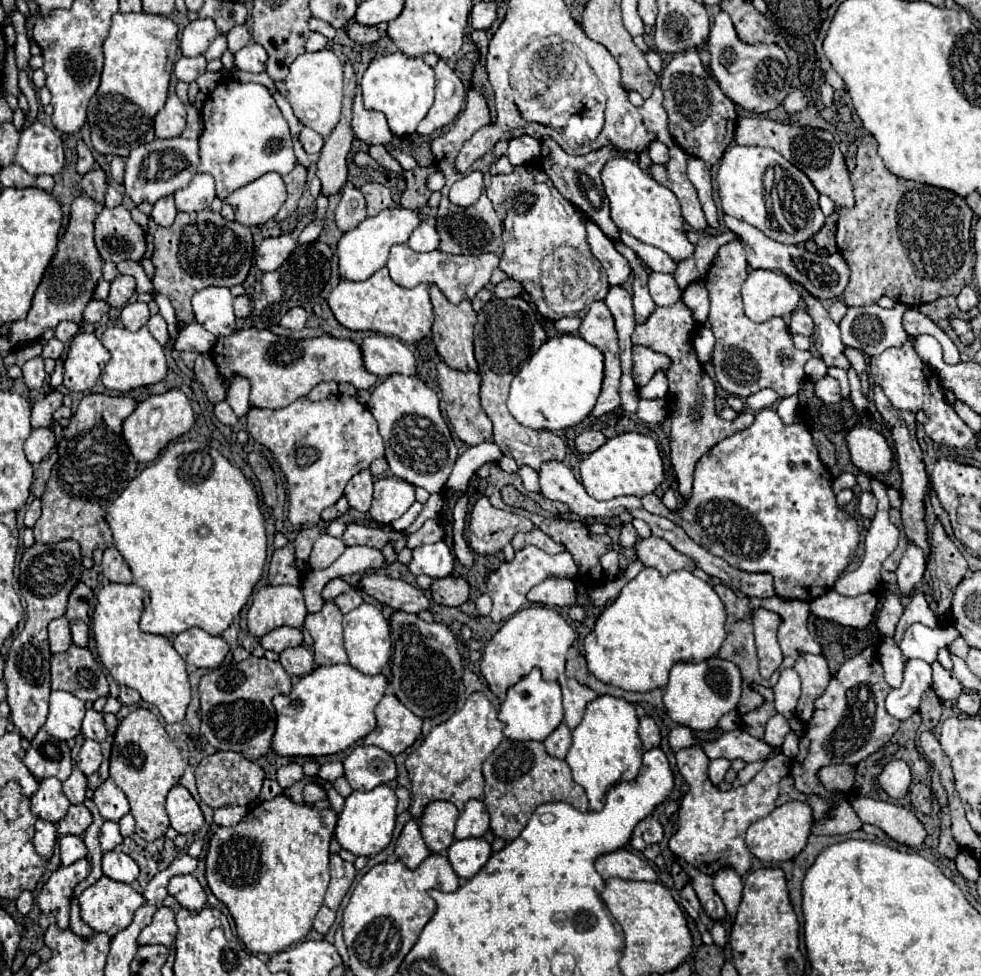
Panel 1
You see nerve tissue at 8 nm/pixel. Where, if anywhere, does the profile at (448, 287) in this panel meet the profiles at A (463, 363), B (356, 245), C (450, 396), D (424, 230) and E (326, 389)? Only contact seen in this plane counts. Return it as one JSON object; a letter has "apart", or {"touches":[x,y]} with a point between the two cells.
{"A":{"touches":[446,296]},"B":{"touches":[390,250]},"C":"apart","D":{"touches":[419,251]},"E":"apart"}

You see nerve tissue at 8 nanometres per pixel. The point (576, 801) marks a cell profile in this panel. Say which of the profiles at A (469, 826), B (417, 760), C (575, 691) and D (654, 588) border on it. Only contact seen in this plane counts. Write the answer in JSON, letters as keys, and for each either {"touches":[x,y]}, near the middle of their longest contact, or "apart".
{"A":{"touches":[487,812]},"B":{"touches":[482,764]},"C":"apart","D":"apart"}

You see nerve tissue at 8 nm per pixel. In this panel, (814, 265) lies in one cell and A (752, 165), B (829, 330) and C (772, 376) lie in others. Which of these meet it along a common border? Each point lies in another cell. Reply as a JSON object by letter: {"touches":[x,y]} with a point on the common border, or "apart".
{"A":{"touches":[762,231]},"B":{"touches":[807,291]},"C":{"touches":[744,251]}}

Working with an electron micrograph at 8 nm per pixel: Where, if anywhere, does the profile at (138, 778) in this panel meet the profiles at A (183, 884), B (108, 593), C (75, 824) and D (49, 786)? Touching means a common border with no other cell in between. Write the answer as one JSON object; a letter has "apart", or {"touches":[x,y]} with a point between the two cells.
{"A":"apart","B":{"touches":[156,713]},"C":"apart","D":"apart"}

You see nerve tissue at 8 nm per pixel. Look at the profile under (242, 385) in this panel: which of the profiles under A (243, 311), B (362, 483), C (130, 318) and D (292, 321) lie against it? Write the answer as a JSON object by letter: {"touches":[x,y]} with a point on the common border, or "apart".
{"A":"apart","B":"apart","C":"apart","D":"apart"}

